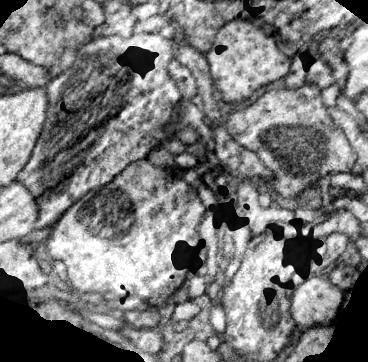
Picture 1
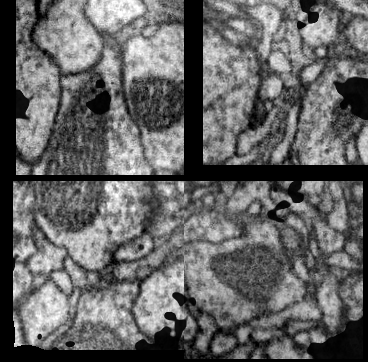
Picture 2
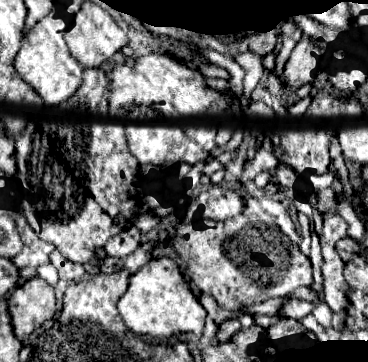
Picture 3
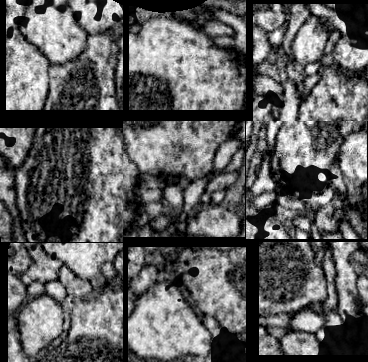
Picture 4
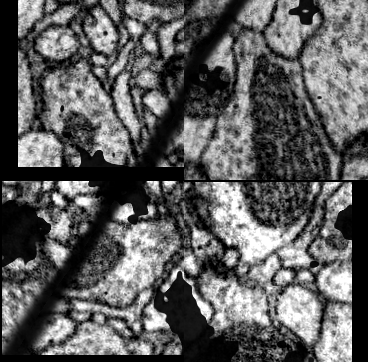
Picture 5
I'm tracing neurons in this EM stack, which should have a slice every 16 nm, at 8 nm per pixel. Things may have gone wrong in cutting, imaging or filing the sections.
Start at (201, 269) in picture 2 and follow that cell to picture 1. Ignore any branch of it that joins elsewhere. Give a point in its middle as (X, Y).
(290, 130)

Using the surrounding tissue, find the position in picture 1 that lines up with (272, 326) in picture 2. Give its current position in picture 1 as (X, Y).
(348, 118)

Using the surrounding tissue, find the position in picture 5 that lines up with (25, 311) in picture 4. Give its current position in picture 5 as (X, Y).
(316, 300)

